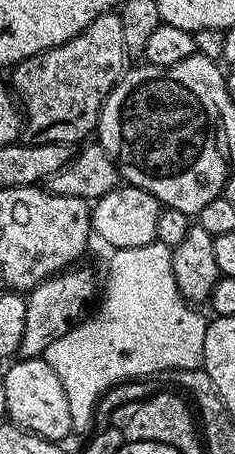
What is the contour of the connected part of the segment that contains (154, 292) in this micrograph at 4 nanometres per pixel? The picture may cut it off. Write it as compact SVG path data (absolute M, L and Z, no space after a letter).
M153 242L146 246L130 246L129 248L118 248L111 253L112 261L108 264L108 285L104 288L104 301L100 304L100 309L89 318L88 321L77 323L71 327L66 334L58 338L56 342L50 343L49 348L43 354L43 360L58 374L58 382L62 382L62 390L66 390L66 402L70 406L70 422L72 423L72 432L93 431L93 420L95 418L96 406L104 396L104 392L110 391L116 384L124 381L133 381L137 378L152 378L157 374L155 372L171 373L173 370L181 372L187 368L199 368L204 363L204 343L206 342L206 330L208 329L208 320L206 316L200 313L193 305L189 304L184 296L178 290L174 282L174 270L172 269L172 249L166 245Z

